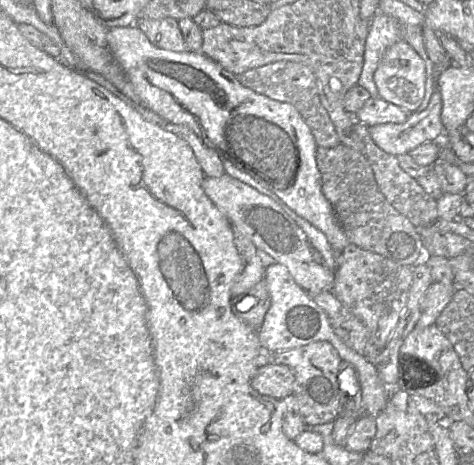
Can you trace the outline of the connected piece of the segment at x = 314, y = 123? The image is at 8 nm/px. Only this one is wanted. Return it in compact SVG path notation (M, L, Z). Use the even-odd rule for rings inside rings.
M280 61L251 69L236 76L243 86L273 100L289 103L294 106L311 129L319 147L331 148L341 143L334 124L321 103L314 73L308 65Z

